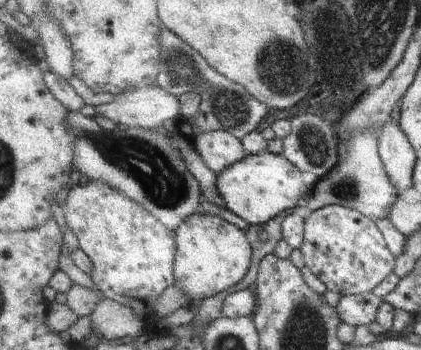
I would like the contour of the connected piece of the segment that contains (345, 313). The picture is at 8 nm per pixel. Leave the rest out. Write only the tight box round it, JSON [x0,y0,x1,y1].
[337,292,384,326]

